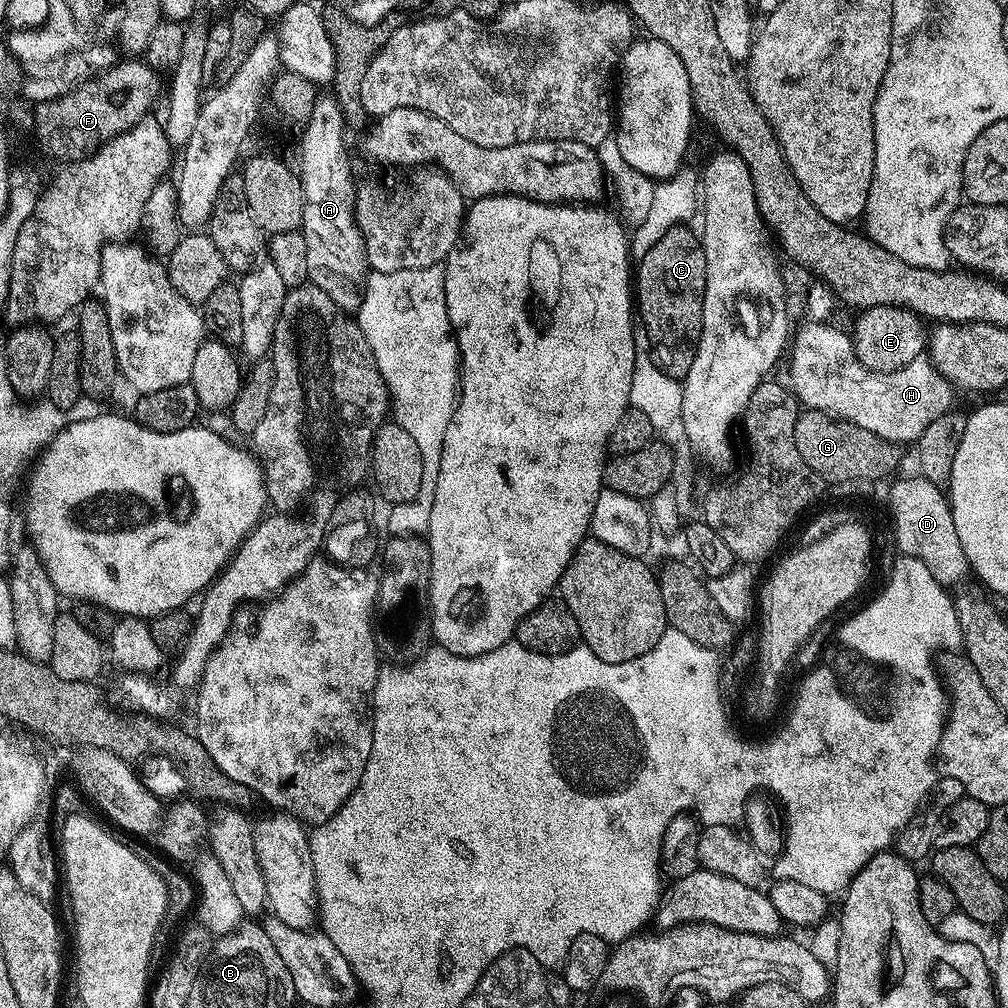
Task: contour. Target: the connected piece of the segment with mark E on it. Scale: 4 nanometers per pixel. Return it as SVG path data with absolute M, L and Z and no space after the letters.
M879 304L873 308L863 309L859 313L856 325L850 328L854 354L862 366L871 372L893 372L902 370L914 358L925 355L926 328L925 321L909 308L899 308L893 304Z

